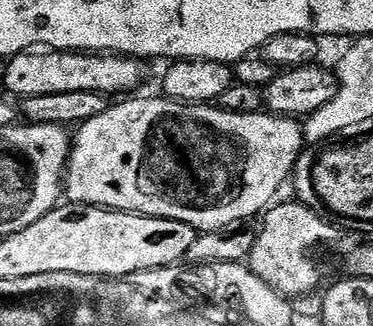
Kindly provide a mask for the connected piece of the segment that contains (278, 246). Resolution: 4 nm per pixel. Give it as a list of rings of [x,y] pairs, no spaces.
[[[290,200],[282,206],[276,206],[264,215],[265,223],[260,223],[247,265],[281,295],[290,300],[299,299],[318,289],[321,266],[317,263],[317,249],[335,241],[339,230],[332,221],[324,222],[321,214],[311,212],[311,208],[307,208],[302,202]]]

